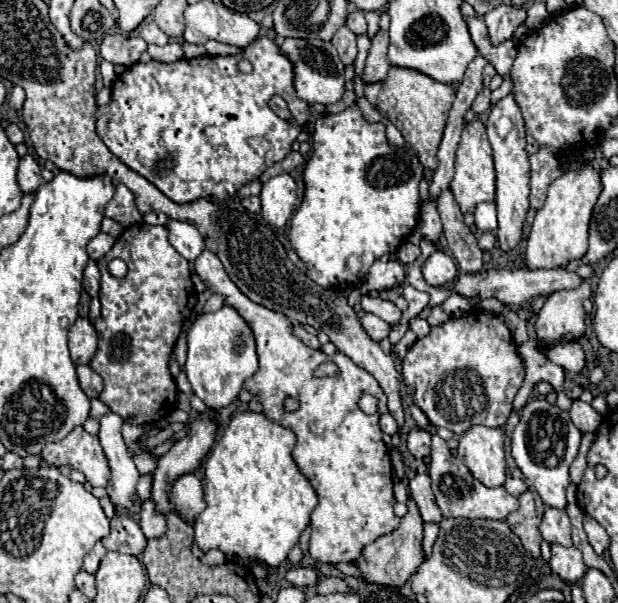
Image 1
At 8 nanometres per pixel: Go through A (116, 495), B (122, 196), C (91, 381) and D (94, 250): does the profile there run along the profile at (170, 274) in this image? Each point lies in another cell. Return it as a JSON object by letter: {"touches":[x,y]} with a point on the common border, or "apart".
{"A":{"touches":[117,415]},"B":{"touches":[133,224]},"C":{"touches":[100,378]},"D":{"touches":[108,251]}}

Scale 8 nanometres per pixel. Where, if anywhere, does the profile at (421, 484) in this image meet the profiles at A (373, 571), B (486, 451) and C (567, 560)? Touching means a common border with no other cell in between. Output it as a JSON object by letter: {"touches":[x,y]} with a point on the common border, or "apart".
{"A":{"touches":[417,508]},"B":"apart","C":"apart"}

